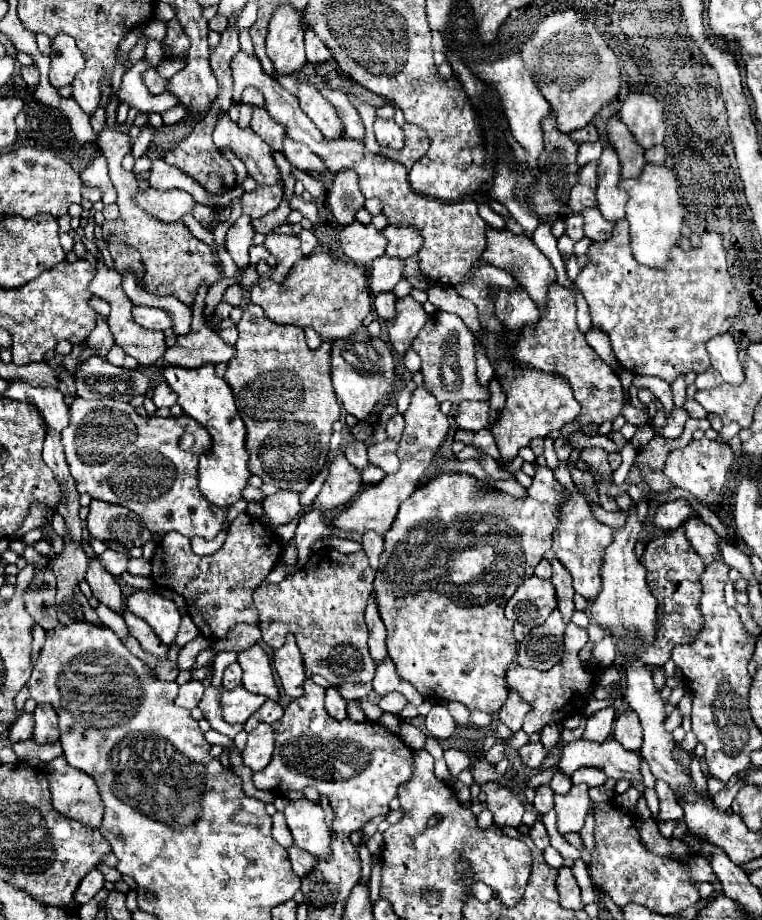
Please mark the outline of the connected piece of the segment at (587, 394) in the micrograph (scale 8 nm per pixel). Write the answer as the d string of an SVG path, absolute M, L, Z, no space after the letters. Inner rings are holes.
M552 284L548 290L548 306L540 310L540 320L536 324L528 324L528 328L514 342L514 360L518 358L524 366L534 366L544 372L556 372L568 378L576 400L582 410L578 418L568 422L561 428L561 433L572 434L590 424L602 424L606 420L614 422L624 406L624 390L618 374L596 354L596 350L586 342L584 334L576 326L576 304L574 296L568 288L560 284Z

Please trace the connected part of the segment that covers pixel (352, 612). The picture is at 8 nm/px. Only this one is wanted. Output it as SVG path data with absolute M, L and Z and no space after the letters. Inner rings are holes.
M330 546L316 550L300 572L280 584L262 584L254 592L260 614L262 640L270 648L280 648L288 632L296 636L304 666L320 674L330 686L370 684L376 662L368 650L368 628L364 622L366 600L372 592L374 572L364 552L342 554Z

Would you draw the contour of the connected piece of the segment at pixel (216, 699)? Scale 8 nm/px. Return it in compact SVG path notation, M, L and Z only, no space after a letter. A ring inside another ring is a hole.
M212 686L206 688L206 692L204 692L198 708L202 710L204 718L210 722L210 726L212 726L216 732L234 738L234 736L242 730L240 724L228 724L228 722L222 718L222 712L220 712L220 690L216 690L216 688L212 688Z

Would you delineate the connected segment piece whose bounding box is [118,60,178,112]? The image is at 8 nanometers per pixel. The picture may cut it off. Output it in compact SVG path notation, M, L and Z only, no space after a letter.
M144 60L136 62L124 76L118 90L118 98L122 104L128 104L130 108L136 108L140 112L164 112L178 104L178 100L170 94L150 94L148 88L142 82L142 72L148 68Z

